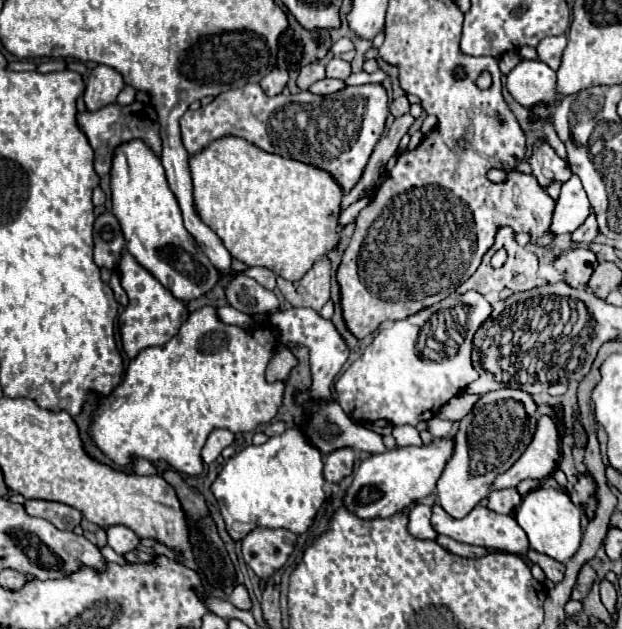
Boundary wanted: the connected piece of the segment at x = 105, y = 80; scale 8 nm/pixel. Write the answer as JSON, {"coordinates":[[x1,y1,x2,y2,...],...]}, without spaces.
{"coordinates":[[97,65,87,79,87,89,83,95,87,109,97,111,109,103,115,103,123,87,125,87,123,77,113,67]]}

